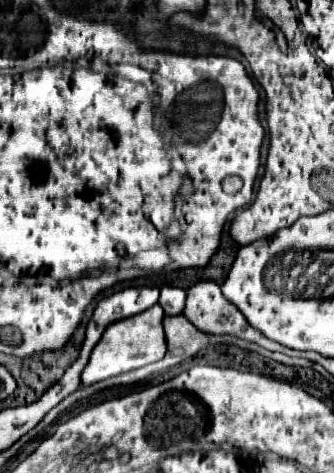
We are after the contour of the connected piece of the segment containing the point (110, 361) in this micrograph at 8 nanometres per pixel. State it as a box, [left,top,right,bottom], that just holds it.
[81,304,165,386]

